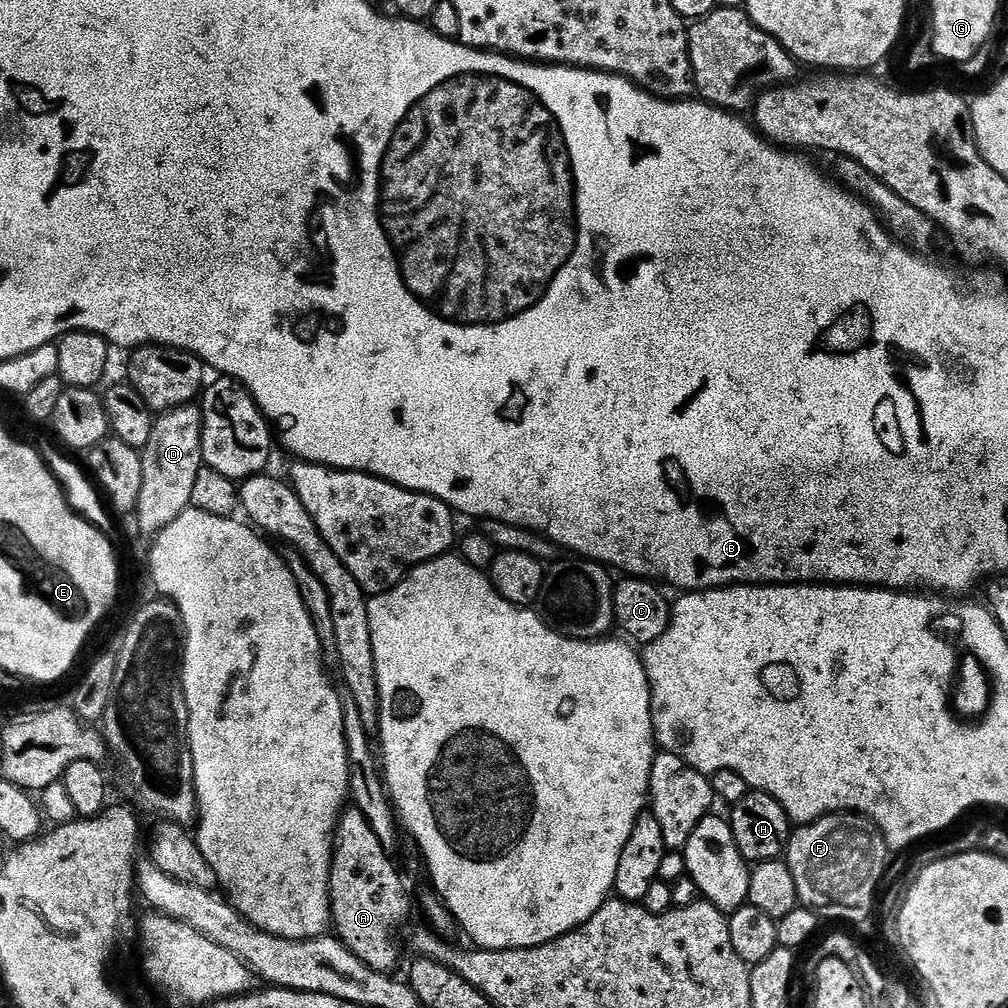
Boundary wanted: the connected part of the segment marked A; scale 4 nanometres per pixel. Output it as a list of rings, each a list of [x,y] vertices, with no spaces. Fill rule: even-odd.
[[[349,807],[336,825],[328,897],[332,900],[331,927],[339,940],[366,966],[392,974],[400,964],[396,931],[407,922],[412,904],[404,880],[388,854],[389,849],[379,841],[367,818],[357,807]]]

